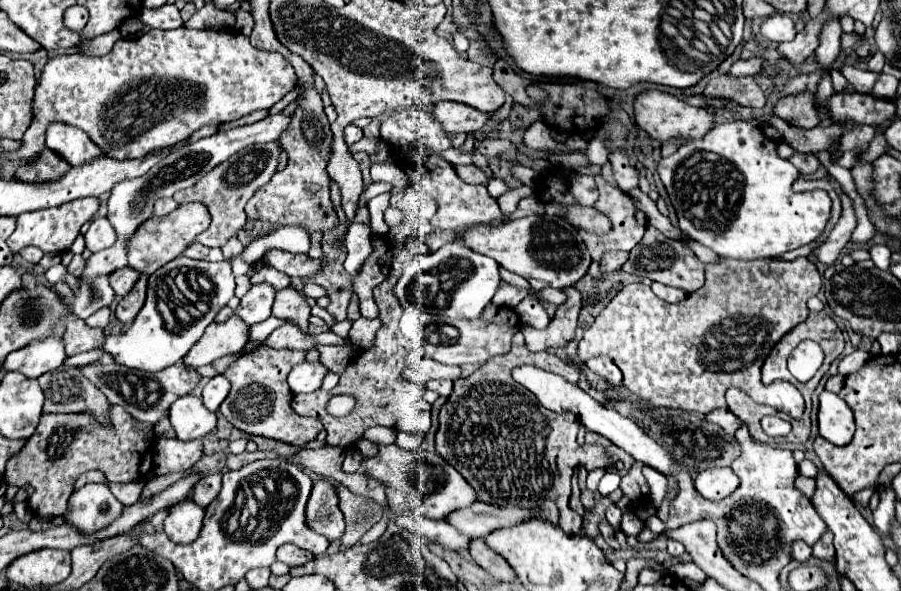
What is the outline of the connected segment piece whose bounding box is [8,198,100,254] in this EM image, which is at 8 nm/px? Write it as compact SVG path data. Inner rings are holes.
M80 198L80 200L72 200L66 202L58 208L46 208L46 210L36 210L36 212L24 212L18 216L18 226L14 230L14 234L8 238L8 246L18 252L24 246L38 246L42 252L66 252L74 238L78 236L82 224L86 224L96 212L98 212L98 198Z

